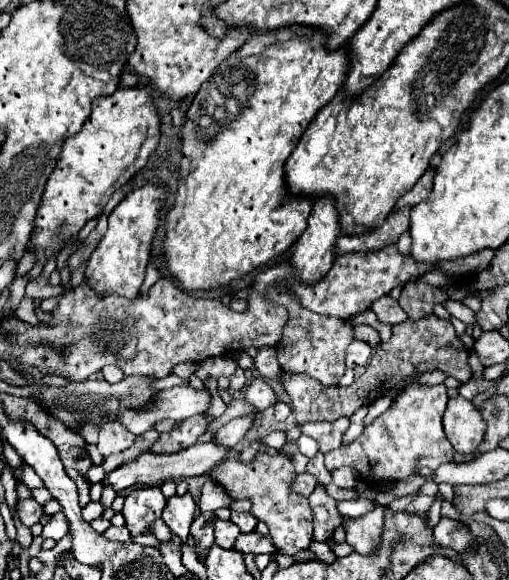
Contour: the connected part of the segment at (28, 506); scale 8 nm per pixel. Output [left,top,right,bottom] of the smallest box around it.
[18,499,44,527]

